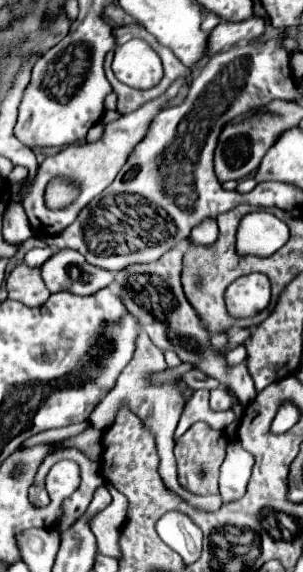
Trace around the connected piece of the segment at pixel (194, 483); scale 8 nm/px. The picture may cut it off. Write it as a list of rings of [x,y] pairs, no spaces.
[[[207,423],[191,425],[177,441],[175,441],[175,457],[177,457],[177,473],[183,489],[195,495],[215,495],[219,493],[219,467],[225,459],[227,437],[223,431],[211,429]]]

